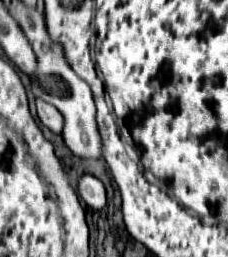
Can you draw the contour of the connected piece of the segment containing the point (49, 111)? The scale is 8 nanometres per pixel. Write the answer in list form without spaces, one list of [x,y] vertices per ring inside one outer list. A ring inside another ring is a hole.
[[[37,100],[37,116],[39,116],[43,126],[47,126],[55,134],[61,134],[63,118],[61,118],[61,114],[59,114],[59,110],[55,106],[49,106],[47,102]]]

